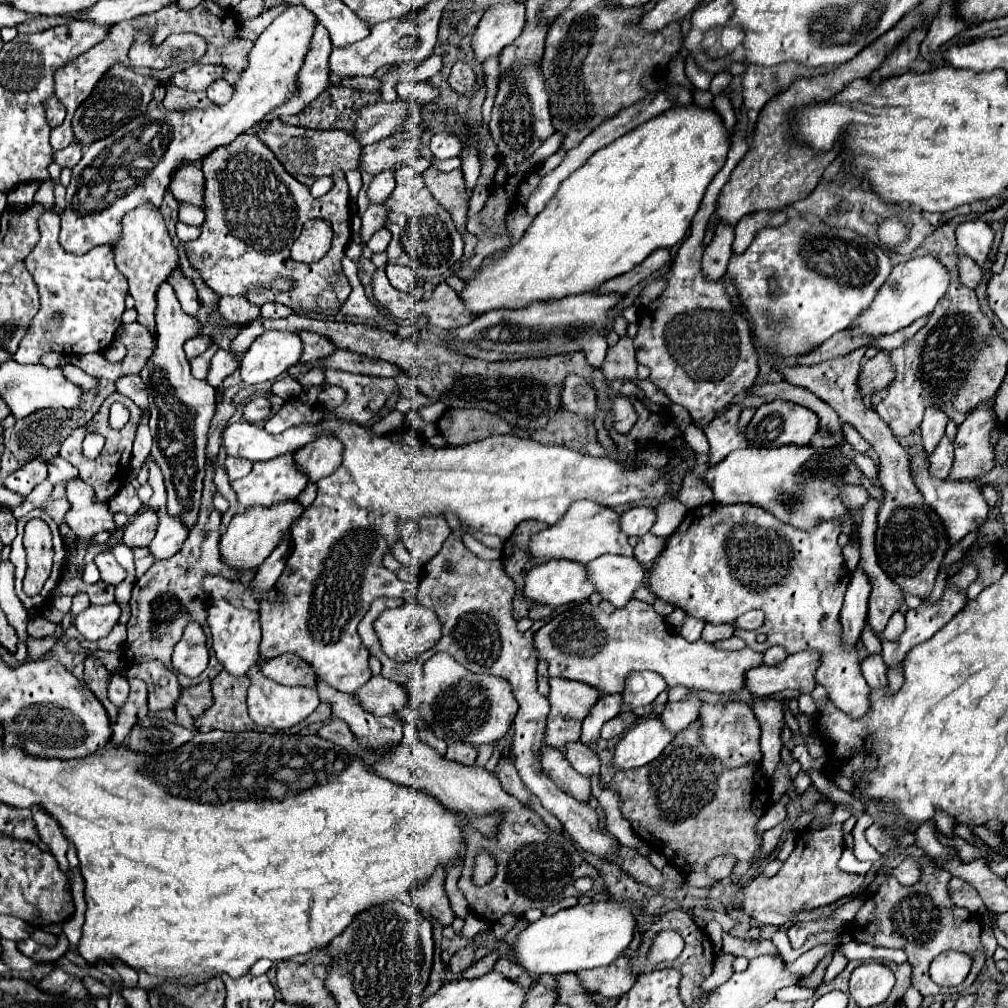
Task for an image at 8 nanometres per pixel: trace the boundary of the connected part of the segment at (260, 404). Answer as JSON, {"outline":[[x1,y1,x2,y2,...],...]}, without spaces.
{"outline":[[263,396,253,398,251,402,247,402,243,406,243,420,247,420,247,422,265,420,269,416,269,410,271,410,271,404,267,398,263,398]]}

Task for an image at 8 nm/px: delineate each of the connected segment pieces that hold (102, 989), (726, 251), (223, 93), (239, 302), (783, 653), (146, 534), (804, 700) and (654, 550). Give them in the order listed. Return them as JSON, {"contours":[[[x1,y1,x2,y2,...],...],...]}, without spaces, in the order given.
{"contours":[[[85,976,85,978,83,978,83,984,85,984,85,988,89,990,89,994,93,994,95,998,101,998,101,996,109,996,109,988,107,988,105,984,101,984,99,980,91,978,91,976]],[[719,222,715,228,715,236,713,242,705,248,703,254,703,272,711,278,717,280,725,274,727,270,727,262,731,258,731,242,733,242,733,226]],[[217,80,207,88,207,96,213,104,223,104,231,100,231,94,235,94,235,88,227,80]],[[223,296,219,300,219,314,231,324,243,324,259,316,259,306,251,304,245,296]],[[771,646,771,648,765,652,765,664,769,664,769,666,781,664,787,656,789,656,787,650,783,650,781,646]],[[145,510,131,518,131,522,125,526,123,532,123,544,131,550,143,548,151,544,151,538,155,538,155,530,159,524,159,514]],[[801,694,799,696,799,710,805,714,805,716,813,716,817,712,817,706,811,698,811,694]],[[645,534,645,536,639,538,639,544,635,546,635,558,649,566,663,552,665,544,667,544,667,538,663,538,663,536]]]}

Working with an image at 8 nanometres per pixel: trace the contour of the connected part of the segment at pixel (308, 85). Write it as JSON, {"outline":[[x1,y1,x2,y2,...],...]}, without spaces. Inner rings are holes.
{"outline":[[317,24,315,36,311,40,311,50,299,72,299,96,267,114,263,120,281,118,285,114,297,114,327,88,327,58,331,56,331,50,333,46,327,30]]}

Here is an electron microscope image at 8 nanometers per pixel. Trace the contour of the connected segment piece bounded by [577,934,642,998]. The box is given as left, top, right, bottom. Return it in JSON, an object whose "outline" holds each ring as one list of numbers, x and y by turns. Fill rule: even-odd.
{"outline":[[635,934,627,954,621,956,617,962,613,962,611,966,603,966,603,968,591,968,591,970,581,970,577,972,583,986,589,992,599,992,607,998,619,998,625,992,631,990,631,986,637,980,637,974,631,970,629,960,633,958,636,950,639,950,641,945,641,934]]}

